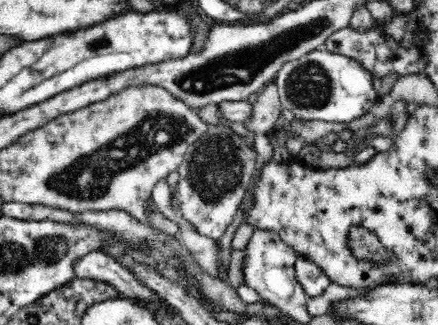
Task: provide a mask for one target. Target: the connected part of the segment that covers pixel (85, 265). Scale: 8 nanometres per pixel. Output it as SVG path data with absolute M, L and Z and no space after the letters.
M90 251L88 255L78 257L74 263L74 275L76 279L96 279L106 281L114 285L116 291L120 291L128 299L144 299L146 303L158 303L160 297L152 289L148 289L144 283L140 283L130 271L126 271L114 257L108 257L100 251Z

